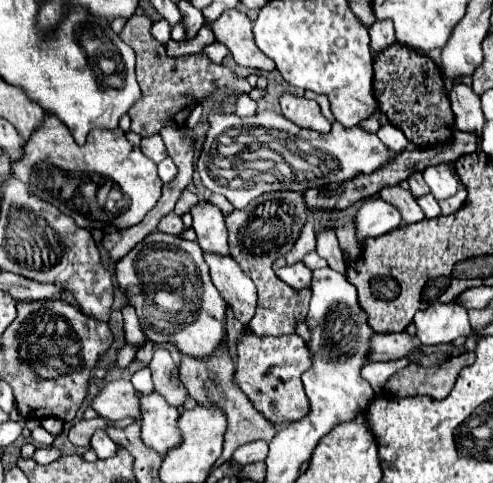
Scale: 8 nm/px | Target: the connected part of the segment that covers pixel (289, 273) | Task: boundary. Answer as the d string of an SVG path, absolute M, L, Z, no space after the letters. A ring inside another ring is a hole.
M298 262L294 266L284 266L276 274L280 280L284 280L294 290L304 290L304 288L310 288L310 284L312 284L312 272L302 262Z

